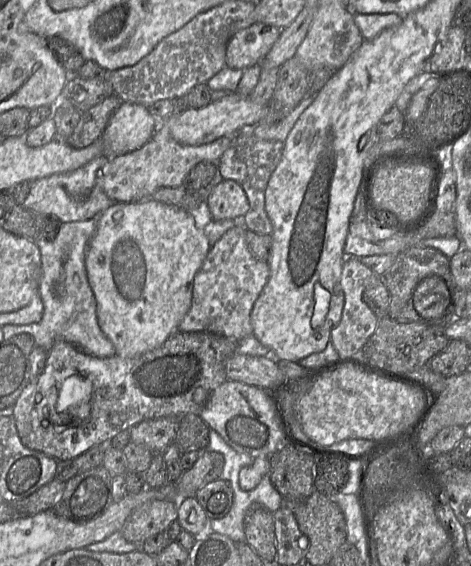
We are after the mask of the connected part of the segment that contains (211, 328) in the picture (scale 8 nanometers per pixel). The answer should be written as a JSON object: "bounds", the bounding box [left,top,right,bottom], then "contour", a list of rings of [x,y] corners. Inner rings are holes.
{"bounds":[178,224,270,341],"contour":[[[237,224],[211,246],[194,277],[191,307],[178,326],[180,332],[210,332],[237,341],[252,334],[251,311],[269,279],[270,268],[268,262],[253,255],[245,231]]]}

